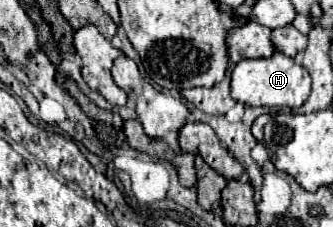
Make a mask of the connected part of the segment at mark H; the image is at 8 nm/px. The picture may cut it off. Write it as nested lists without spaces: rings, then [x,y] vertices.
[[[275,51],[271,57],[261,57],[261,59],[243,59],[235,65],[233,75],[231,75],[231,97],[243,105],[249,107],[301,107],[311,93],[311,77],[309,71],[303,65],[297,65],[291,57]]]

